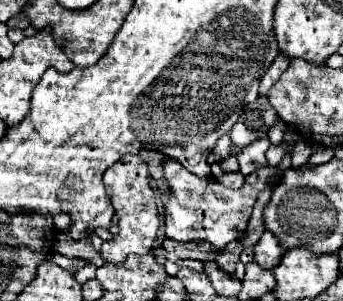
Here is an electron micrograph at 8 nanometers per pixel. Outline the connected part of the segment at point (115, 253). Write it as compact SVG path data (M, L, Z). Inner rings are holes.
M126 154L124 158L120 158L114 166L110 166L104 172L102 182L104 182L106 194L110 196L118 218L120 218L120 222L118 222L120 234L114 236L112 242L102 244L104 262L120 264L128 254L146 254L152 248L158 226L160 226L158 208L156 208L156 190L150 186L150 176L148 176L146 164L140 160L140 156Z

